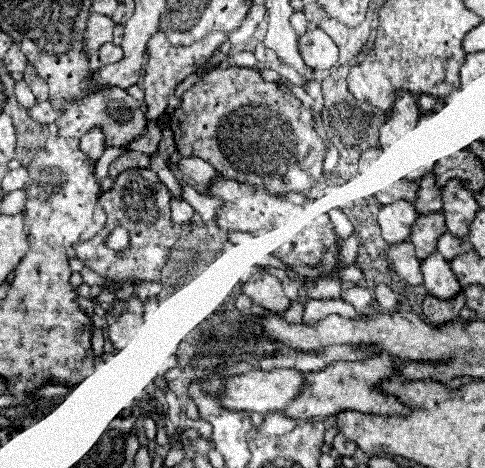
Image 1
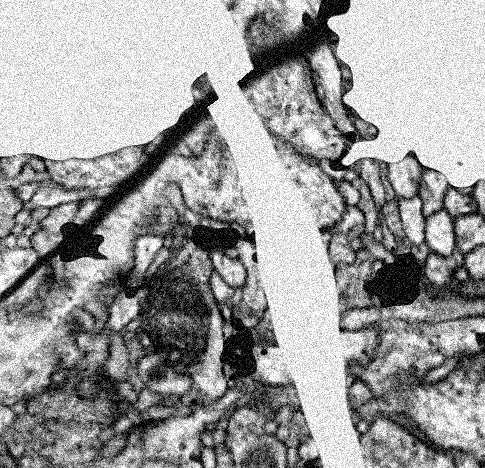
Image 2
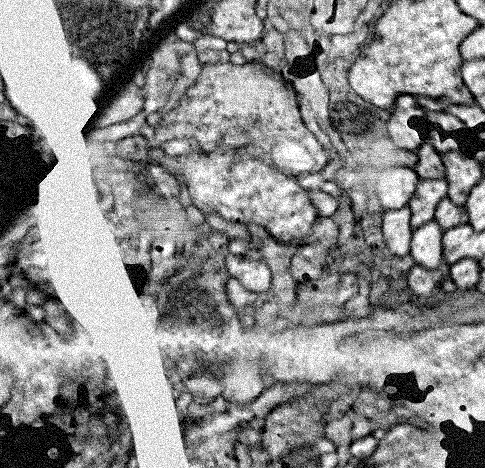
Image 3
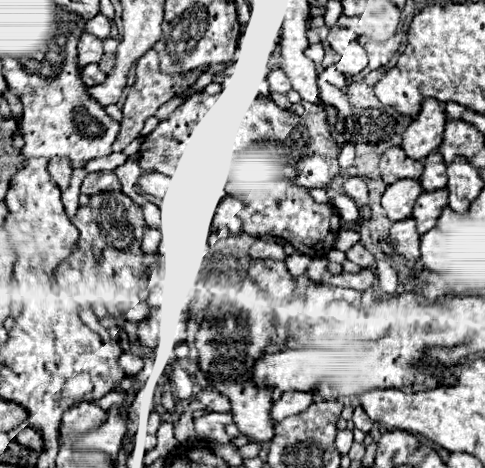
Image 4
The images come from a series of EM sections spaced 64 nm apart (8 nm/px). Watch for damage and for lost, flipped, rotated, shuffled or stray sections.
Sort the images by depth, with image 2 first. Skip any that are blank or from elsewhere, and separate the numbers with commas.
2, 3, 4, 1

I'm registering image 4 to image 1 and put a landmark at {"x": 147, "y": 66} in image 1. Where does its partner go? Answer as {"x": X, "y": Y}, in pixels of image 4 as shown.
{"x": 132, "y": 89}

